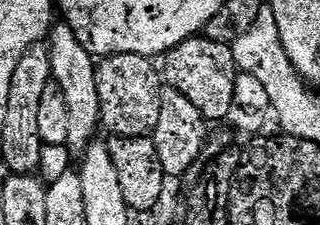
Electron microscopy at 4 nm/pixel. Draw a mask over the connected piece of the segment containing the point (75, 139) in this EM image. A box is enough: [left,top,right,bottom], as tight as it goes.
[49,20,101,156]

